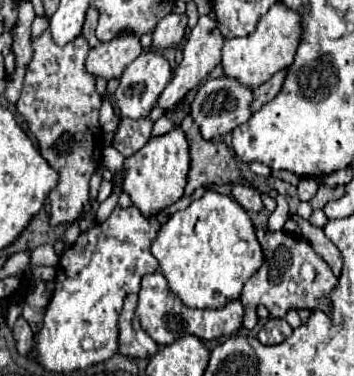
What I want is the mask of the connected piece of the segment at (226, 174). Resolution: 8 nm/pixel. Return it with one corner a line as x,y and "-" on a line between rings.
185,115
181,121
181,129
189,139
191,149
191,171
185,187
185,195
191,195
199,187
207,185
223,185
223,183
245,183
239,173
235,155
223,141
207,141
199,133
199,125
195,125
191,115

